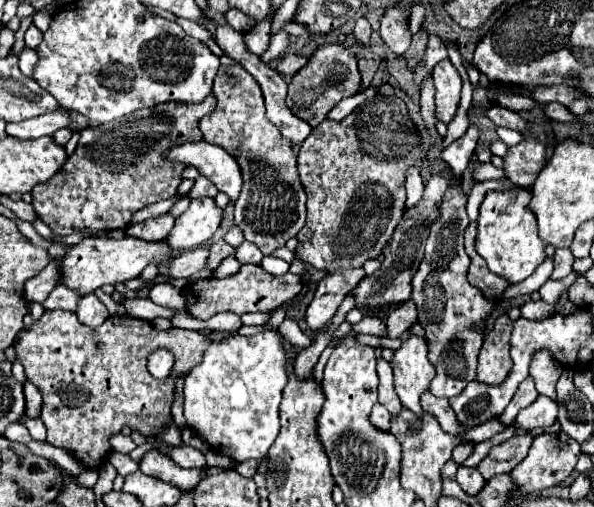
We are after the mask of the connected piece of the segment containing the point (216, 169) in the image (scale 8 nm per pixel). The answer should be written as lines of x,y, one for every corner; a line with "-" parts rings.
187,142
183,146
175,146
171,152
165,152
165,158
199,168
199,172
219,188
219,192
225,192
231,200
239,198
243,186
241,166
221,146
209,142

